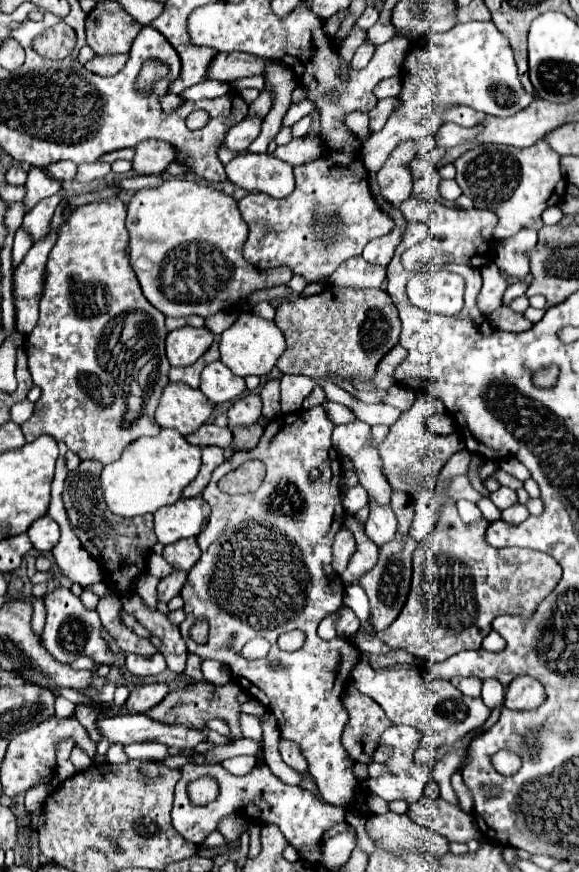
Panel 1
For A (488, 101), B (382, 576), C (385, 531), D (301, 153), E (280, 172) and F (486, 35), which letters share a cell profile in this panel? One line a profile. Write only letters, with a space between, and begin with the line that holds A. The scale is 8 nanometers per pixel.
A F
B
C
D
E

